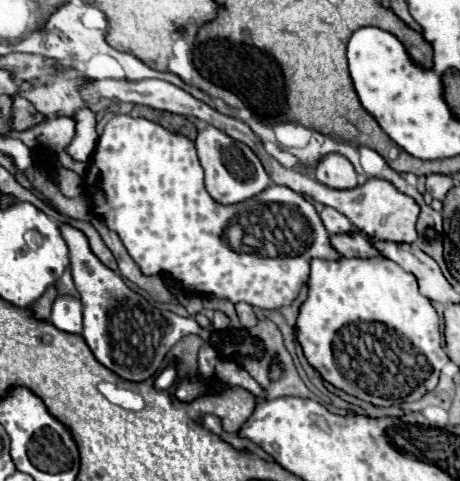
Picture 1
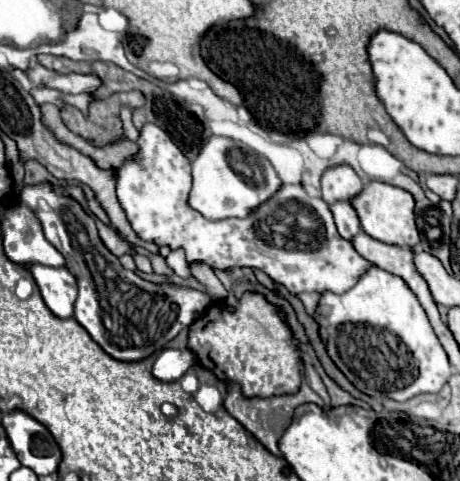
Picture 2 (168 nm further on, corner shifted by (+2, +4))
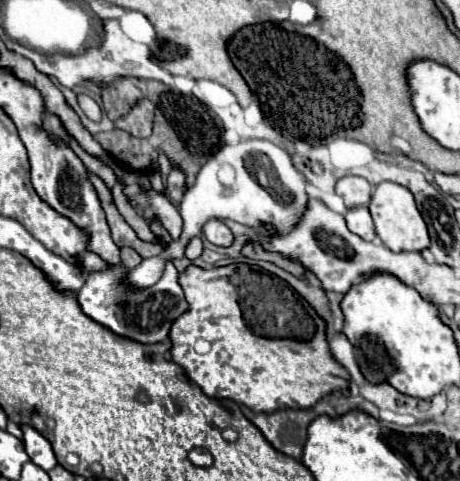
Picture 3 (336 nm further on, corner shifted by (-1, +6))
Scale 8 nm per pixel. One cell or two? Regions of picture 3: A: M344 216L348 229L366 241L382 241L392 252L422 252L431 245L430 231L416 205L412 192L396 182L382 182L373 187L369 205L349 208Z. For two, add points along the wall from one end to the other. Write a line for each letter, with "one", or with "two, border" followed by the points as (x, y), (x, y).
A: two, border (367, 206), (373, 223), (378, 239)

